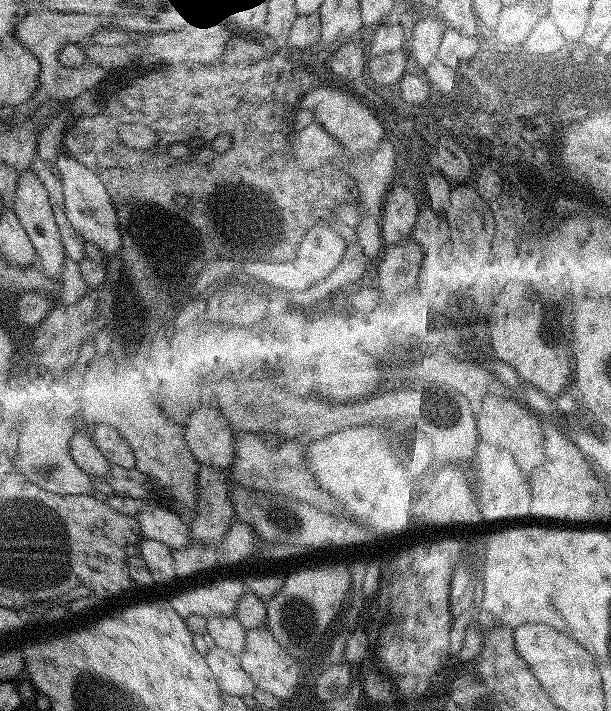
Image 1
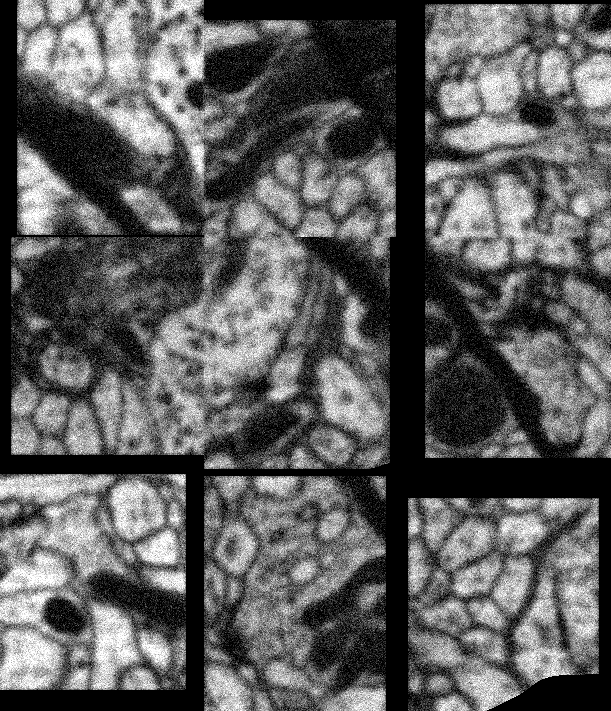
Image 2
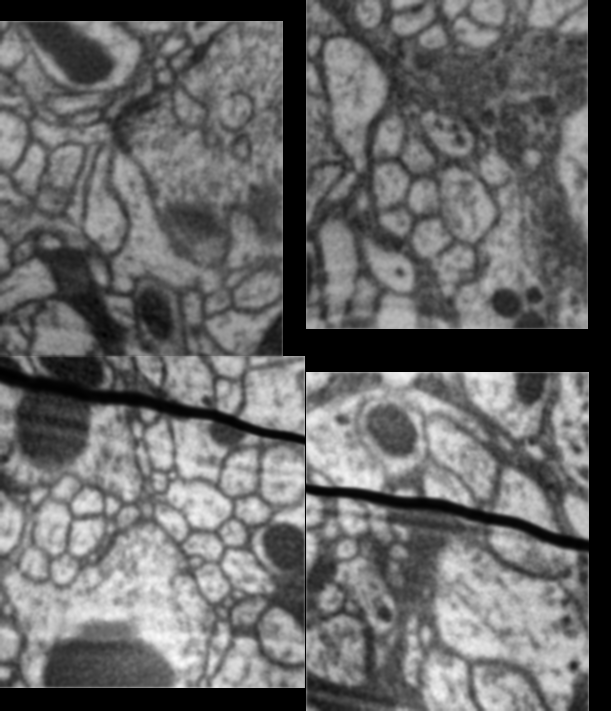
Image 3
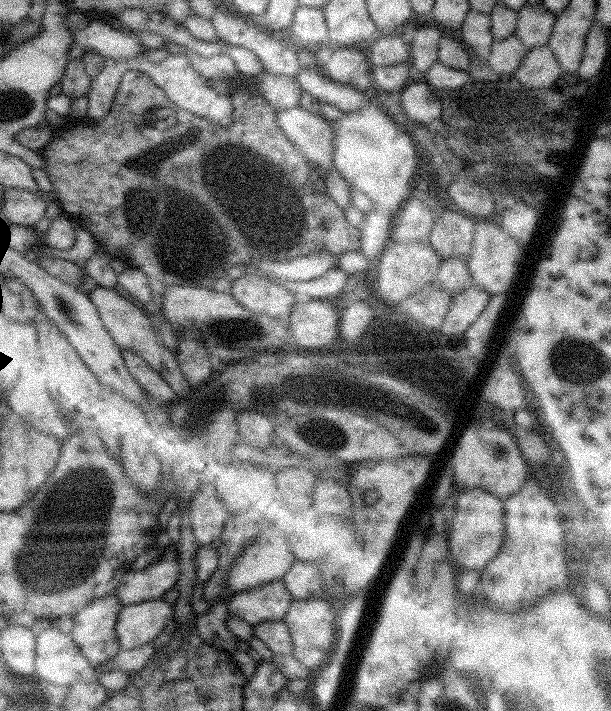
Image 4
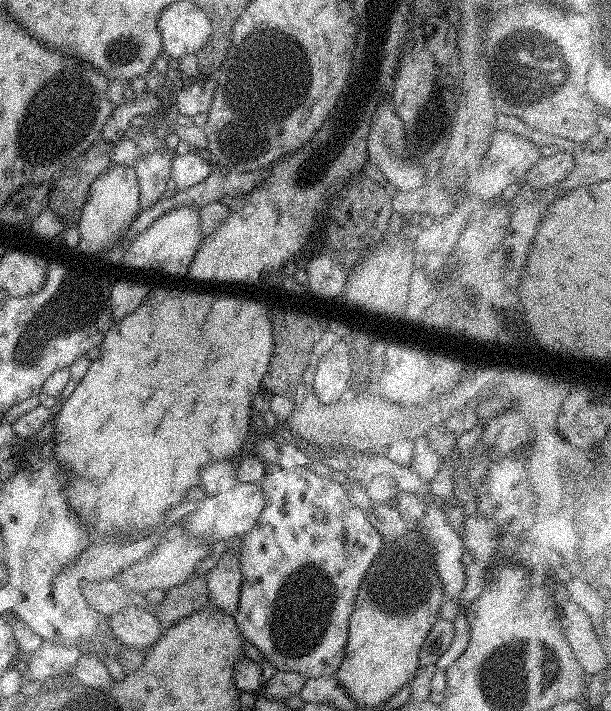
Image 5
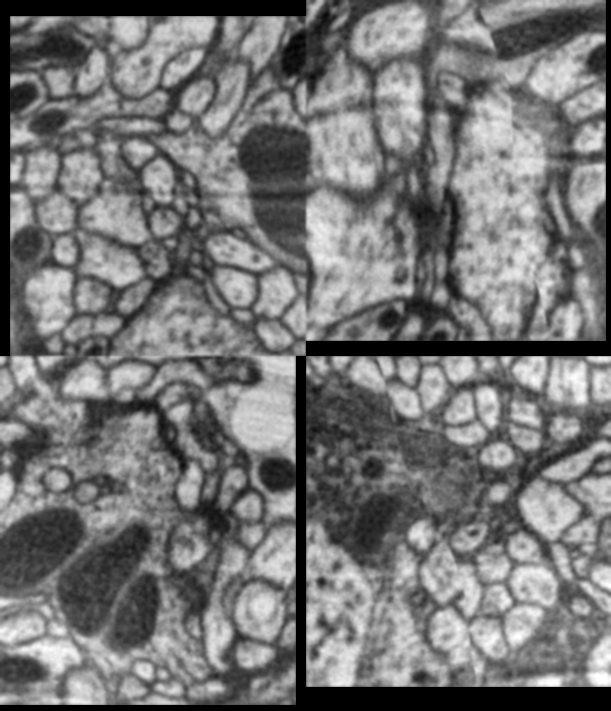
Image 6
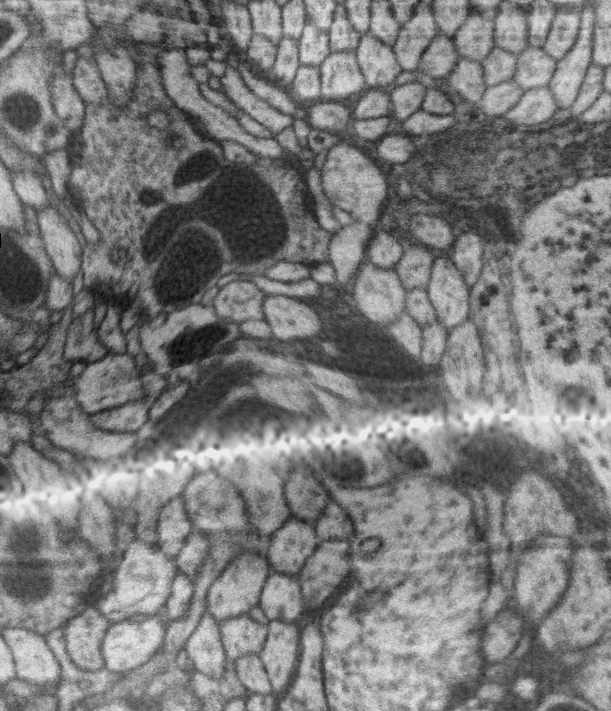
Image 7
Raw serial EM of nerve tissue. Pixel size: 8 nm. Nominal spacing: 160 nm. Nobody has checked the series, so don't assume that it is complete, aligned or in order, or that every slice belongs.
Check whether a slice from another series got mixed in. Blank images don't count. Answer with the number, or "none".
5

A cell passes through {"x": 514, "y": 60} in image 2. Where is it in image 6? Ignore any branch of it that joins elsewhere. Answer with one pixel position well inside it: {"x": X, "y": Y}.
{"x": 301, "y": 318}

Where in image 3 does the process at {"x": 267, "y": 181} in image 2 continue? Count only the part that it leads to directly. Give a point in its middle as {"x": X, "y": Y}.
{"x": 240, "y": 474}

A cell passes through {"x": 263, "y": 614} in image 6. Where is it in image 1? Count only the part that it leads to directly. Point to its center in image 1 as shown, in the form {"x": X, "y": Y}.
{"x": 10, "y": 238}

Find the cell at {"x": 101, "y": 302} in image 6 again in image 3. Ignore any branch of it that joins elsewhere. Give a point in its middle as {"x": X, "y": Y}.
{"x": 211, "y": 547}

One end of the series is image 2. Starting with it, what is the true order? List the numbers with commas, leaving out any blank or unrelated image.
2, 7, 4, 6, 1, 3

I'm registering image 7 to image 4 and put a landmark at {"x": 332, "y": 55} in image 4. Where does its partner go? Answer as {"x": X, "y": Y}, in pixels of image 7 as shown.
{"x": 324, "y": 104}

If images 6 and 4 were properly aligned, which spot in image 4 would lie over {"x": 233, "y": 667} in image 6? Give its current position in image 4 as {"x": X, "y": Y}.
{"x": 41, "y": 243}

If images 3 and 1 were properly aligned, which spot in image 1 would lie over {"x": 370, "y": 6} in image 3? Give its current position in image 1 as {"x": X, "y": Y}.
{"x": 353, "y": 47}

